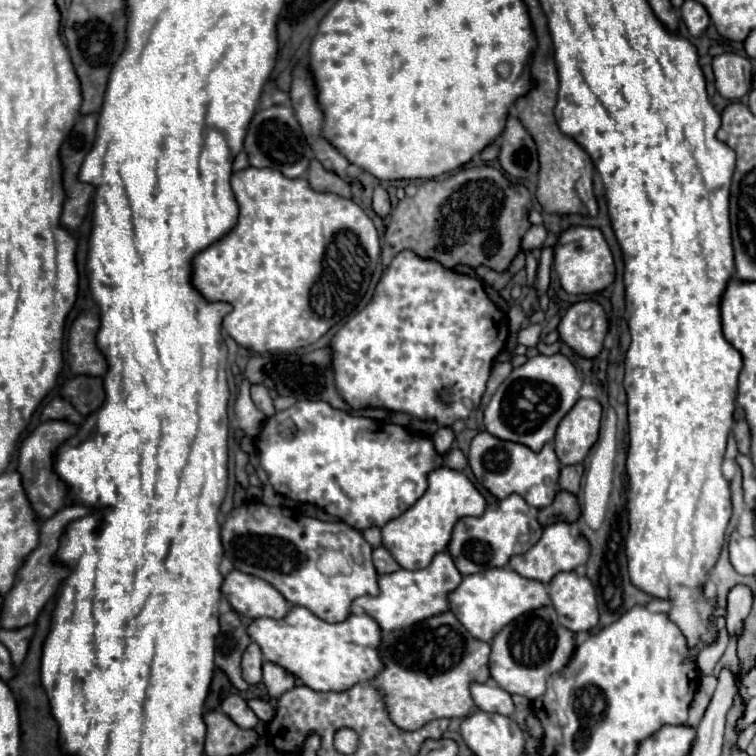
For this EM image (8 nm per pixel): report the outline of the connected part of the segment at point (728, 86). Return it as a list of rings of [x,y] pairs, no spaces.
[[[724,52],[712,62],[716,88],[722,98],[736,102],[744,98],[752,88],[752,66],[748,58],[742,58],[734,52]]]

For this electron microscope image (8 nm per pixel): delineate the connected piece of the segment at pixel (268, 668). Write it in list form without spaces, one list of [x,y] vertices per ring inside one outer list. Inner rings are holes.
[[[264,662],[262,670],[264,670],[264,684],[270,694],[270,704],[276,708],[278,698],[296,686],[296,678],[272,662]]]

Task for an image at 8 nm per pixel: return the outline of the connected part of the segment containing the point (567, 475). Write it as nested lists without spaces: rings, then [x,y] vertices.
[[[582,464],[564,466],[560,470],[560,488],[562,490],[568,490],[572,494],[578,494],[580,482],[582,482],[582,474],[584,474],[584,466]]]

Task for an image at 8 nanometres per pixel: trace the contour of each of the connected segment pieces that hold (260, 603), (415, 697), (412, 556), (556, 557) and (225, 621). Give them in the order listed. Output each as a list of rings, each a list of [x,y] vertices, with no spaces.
[[[230,570],[222,584],[222,594],[230,606],[246,618],[280,618],[286,616],[290,604],[268,582],[258,576]]]
[[[448,610],[410,628],[386,632],[378,652],[384,668],[374,676],[374,684],[388,708],[390,720],[406,732],[414,732],[436,718],[468,716],[474,708],[470,684],[490,680],[490,644],[472,638]]]
[[[440,466],[428,472],[428,490],[426,494],[410,506],[402,516],[388,520],[382,530],[382,546],[394,556],[394,560],[406,570],[420,570],[432,562],[436,552],[444,552],[452,536],[456,520],[464,516],[480,516],[486,508],[482,494],[476,486],[462,474],[452,468]]]
[[[556,522],[556,524],[550,524],[550,526],[544,528],[542,538],[528,552],[524,552],[520,556],[512,556],[512,560],[508,562],[508,566],[514,572],[518,572],[520,576],[524,576],[524,578],[540,580],[542,584],[548,584],[552,580],[552,576],[556,576],[558,572],[570,572],[570,570],[578,568],[580,564],[586,564],[588,552],[590,552],[588,542],[582,536],[572,534],[570,524]]]
[[[234,610],[220,616],[220,634],[216,638],[216,666],[238,690],[248,688],[240,674],[240,658],[250,642],[252,640],[246,634],[246,626],[240,622],[240,616]]]

